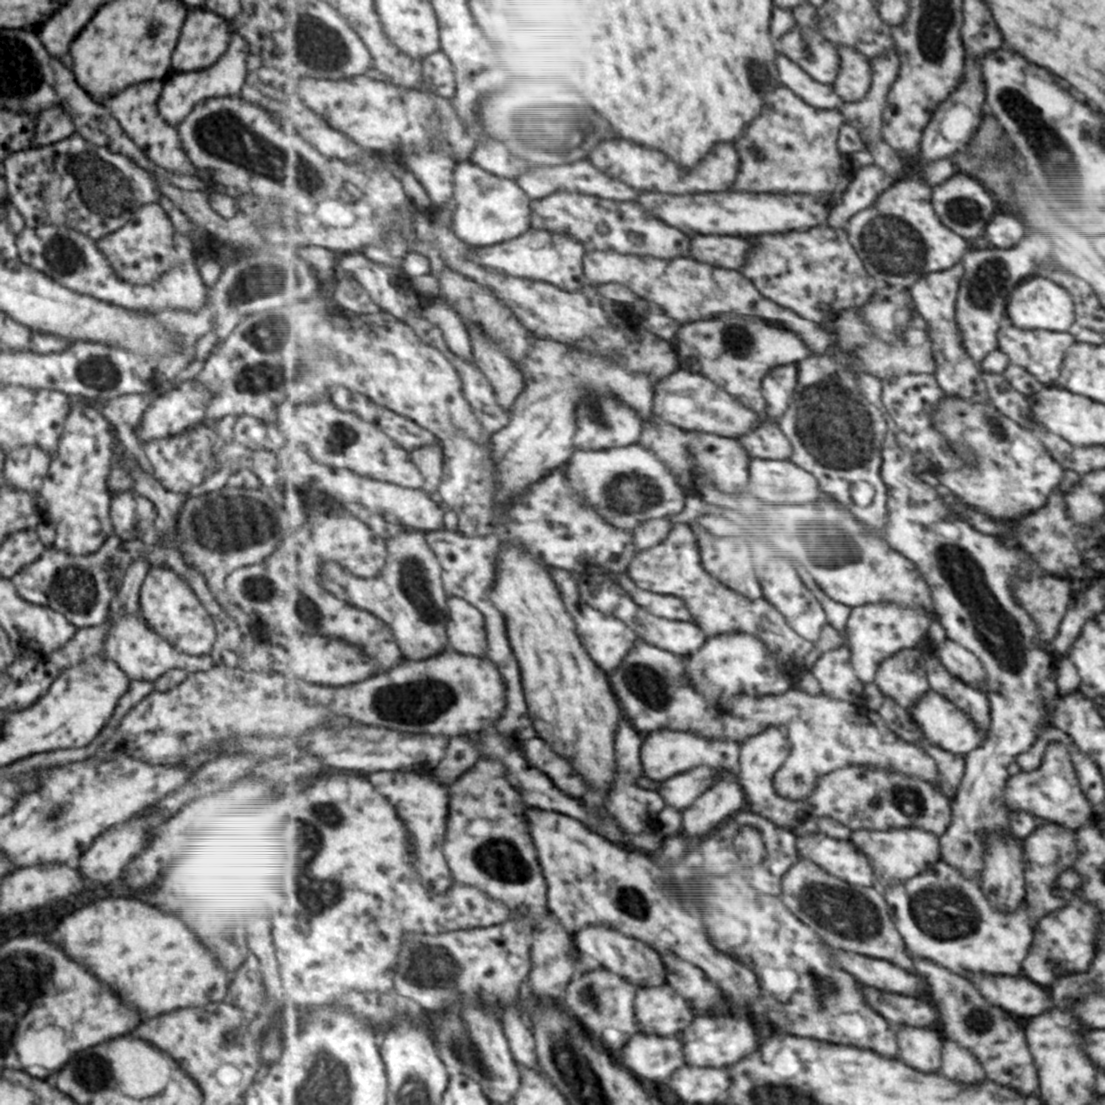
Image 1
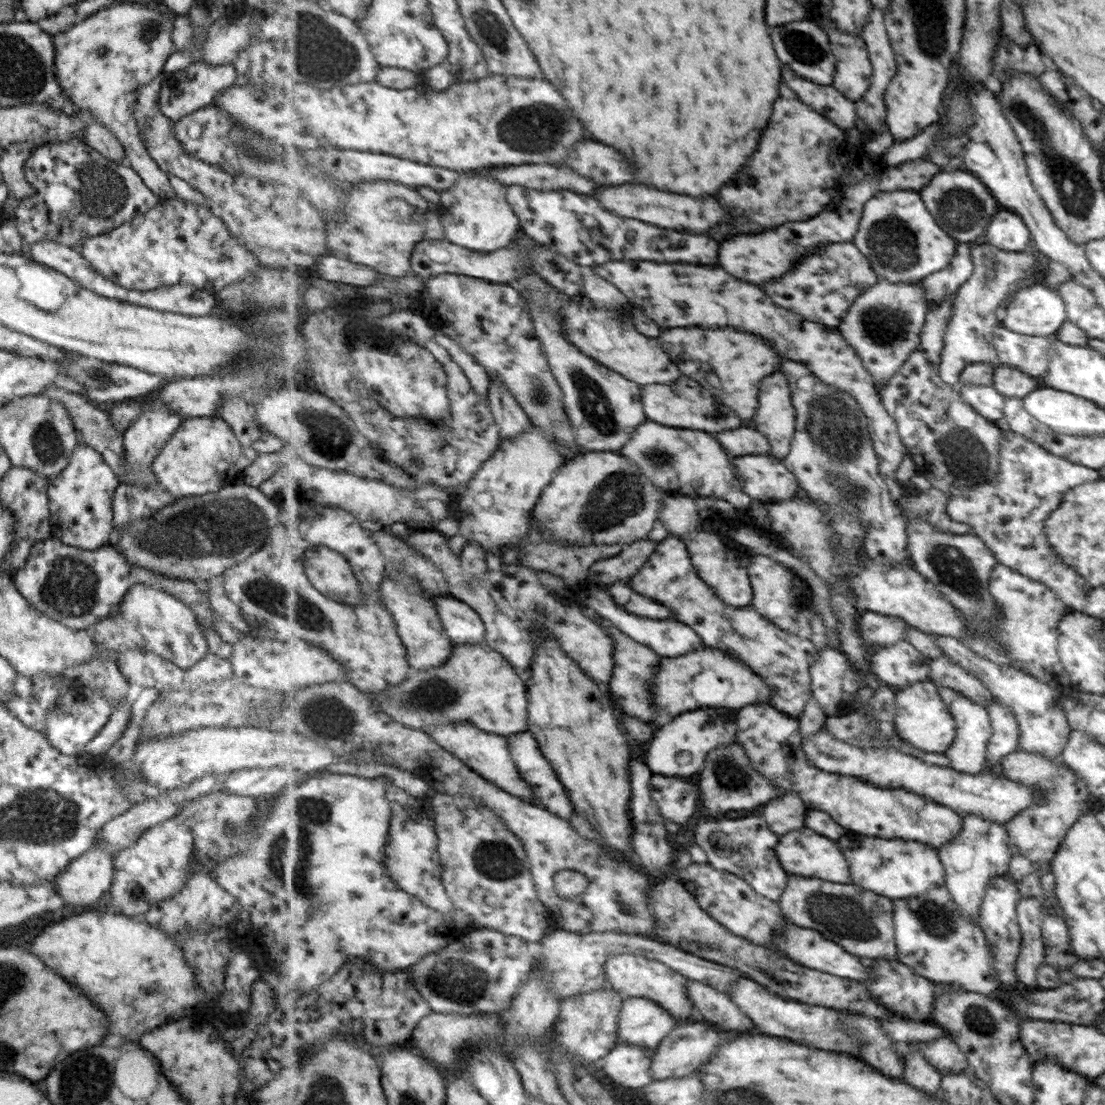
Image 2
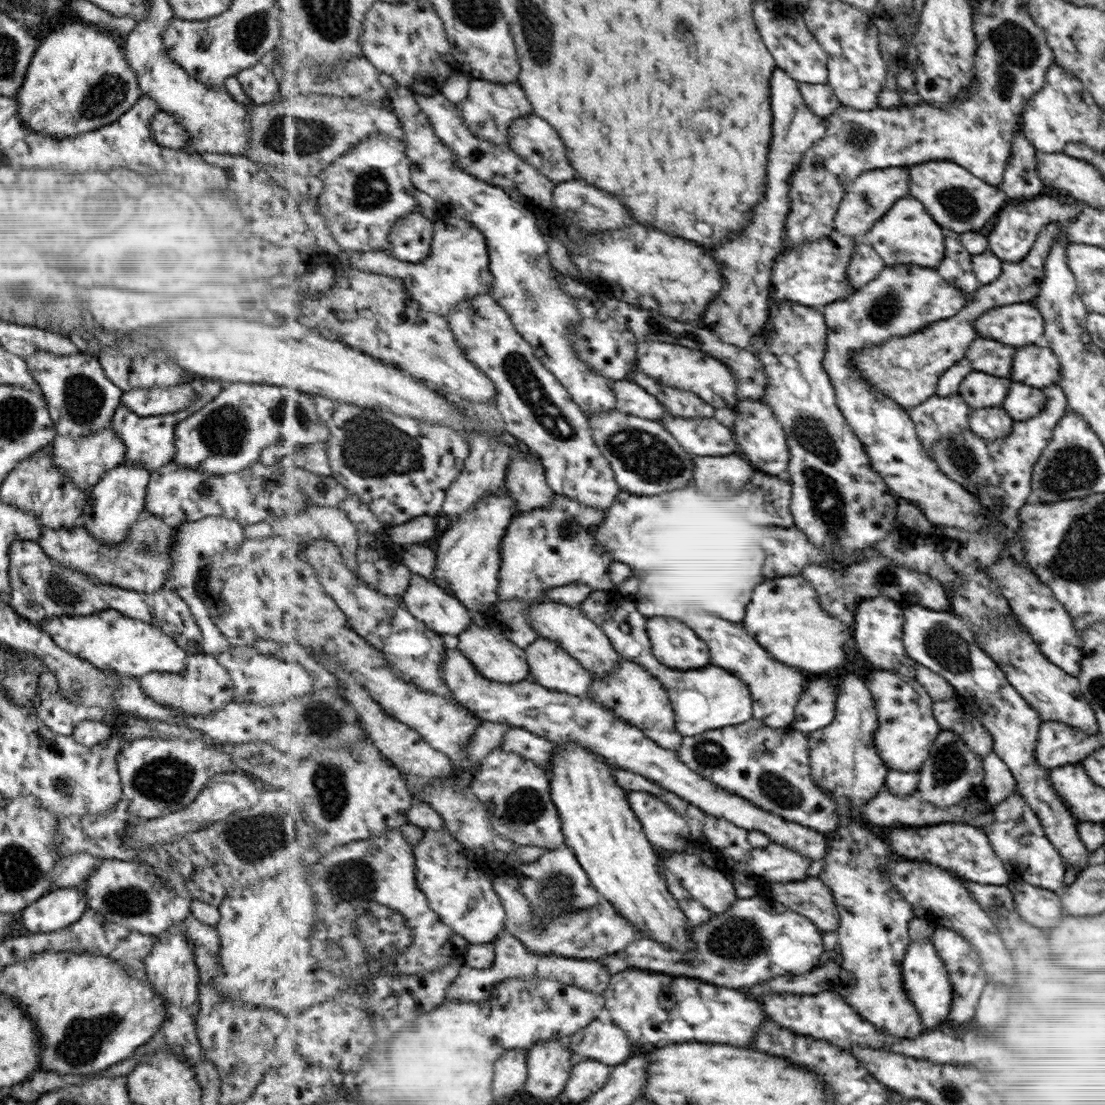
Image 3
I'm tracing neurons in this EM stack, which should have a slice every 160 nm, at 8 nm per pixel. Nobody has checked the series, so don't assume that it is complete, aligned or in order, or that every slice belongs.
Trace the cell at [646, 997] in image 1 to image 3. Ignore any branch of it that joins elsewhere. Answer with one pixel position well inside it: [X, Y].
[604, 1041]

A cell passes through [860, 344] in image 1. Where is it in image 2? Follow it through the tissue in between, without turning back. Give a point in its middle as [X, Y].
[968, 338]

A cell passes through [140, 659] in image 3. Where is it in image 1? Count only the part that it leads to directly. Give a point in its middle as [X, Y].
[166, 604]

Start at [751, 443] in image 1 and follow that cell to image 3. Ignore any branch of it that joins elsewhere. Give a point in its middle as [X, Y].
[701, 437]

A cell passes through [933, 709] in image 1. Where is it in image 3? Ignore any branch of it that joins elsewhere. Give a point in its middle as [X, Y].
[909, 732]

